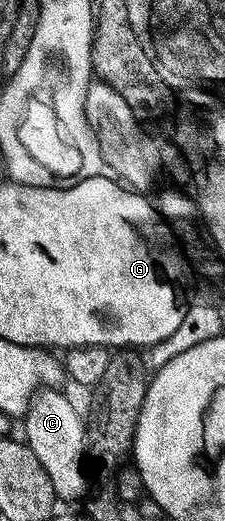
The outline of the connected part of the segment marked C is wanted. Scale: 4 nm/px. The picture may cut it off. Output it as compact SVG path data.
M46 387L34 394L32 403L23 417L23 422L25 421L23 439L43 465L58 500L71 503L83 498L87 491L87 477L83 467L87 451L85 443L87 431L83 417L81 421L72 401L59 392L61 391L56 388Z

